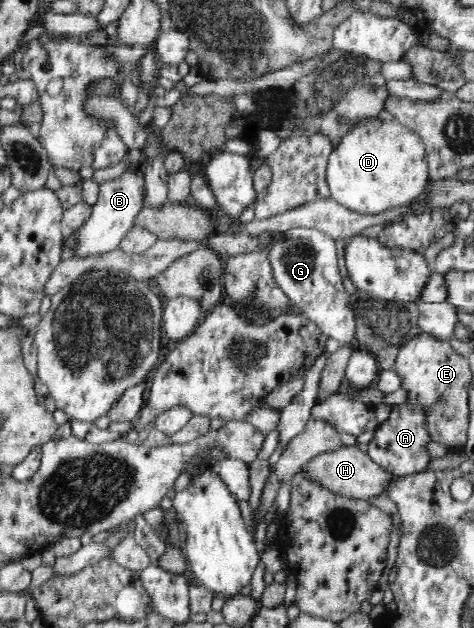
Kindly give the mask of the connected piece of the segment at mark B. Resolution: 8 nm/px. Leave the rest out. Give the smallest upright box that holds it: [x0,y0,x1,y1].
[73,165,146,256]

